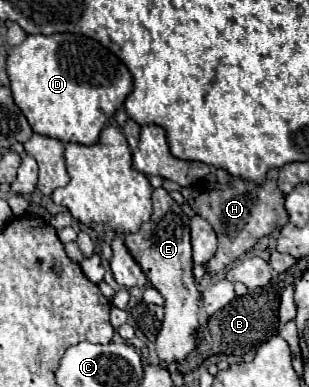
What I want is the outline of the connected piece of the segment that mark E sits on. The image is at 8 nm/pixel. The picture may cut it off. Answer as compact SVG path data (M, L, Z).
M156 188L158 202L154 202L152 218L142 224L136 234L126 236L126 246L134 260L142 266L146 278L152 286L166 298L164 304L164 322L160 334L156 336L156 354L160 366L168 368L170 362L184 360L196 348L196 330L198 330L198 298L200 292L194 286L192 278L192 246L190 246L190 218L180 210L180 206L170 198L164 188Z

